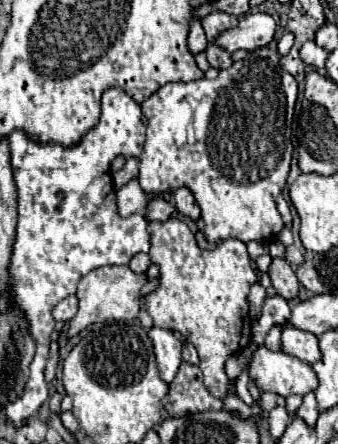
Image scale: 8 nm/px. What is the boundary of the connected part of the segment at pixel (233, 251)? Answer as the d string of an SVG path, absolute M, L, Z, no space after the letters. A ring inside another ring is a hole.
M174 218L166 222L152 221L150 235L152 235L150 257L160 267L160 285L156 291L152 291L146 297L146 309L154 319L154 325L176 329L188 341L194 343L200 355L200 369L204 371L204 385L214 397L226 399L228 395L236 395L236 381L228 379L224 363L230 355L242 353L252 341L250 315L248 315L248 291L258 281L250 265L246 245L240 239L226 239L216 249L200 249L188 225Z

